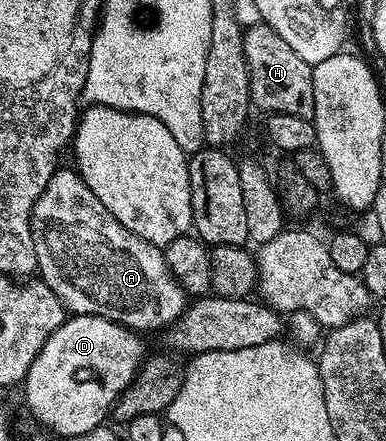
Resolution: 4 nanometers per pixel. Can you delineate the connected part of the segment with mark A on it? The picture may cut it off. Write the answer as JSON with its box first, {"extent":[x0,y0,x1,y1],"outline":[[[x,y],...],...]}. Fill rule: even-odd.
{"extent":[31,169,189,330],"outline":[[[56,169],[49,180],[45,192],[37,200],[31,210],[31,231],[37,256],[37,274],[42,282],[53,288],[56,296],[62,300],[64,307],[72,315],[96,314],[114,322],[120,322],[129,330],[159,330],[175,322],[189,305],[189,295],[177,284],[177,280],[169,272],[167,261],[160,247],[149,244],[149,240],[141,240],[125,224],[121,224],[93,196],[93,192],[74,169]]]}

